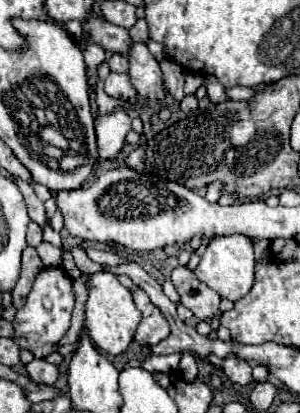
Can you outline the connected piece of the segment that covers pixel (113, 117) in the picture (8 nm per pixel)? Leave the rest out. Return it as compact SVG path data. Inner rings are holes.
M91 92L91 108L93 108L93 116L95 116L99 156L105 160L115 158L125 144L127 132L131 130L131 118L123 110L117 110L117 112L107 114L107 116L99 116L93 92Z

